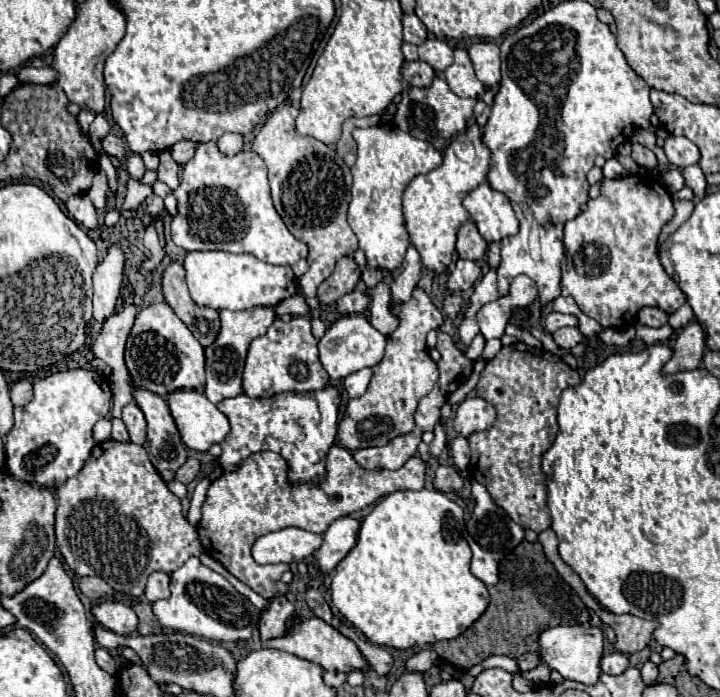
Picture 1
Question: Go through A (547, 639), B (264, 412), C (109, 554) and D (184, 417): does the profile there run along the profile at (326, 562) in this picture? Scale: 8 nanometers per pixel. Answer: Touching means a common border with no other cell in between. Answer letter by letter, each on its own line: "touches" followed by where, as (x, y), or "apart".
A: apart
B: apart
C: apart
D: apart

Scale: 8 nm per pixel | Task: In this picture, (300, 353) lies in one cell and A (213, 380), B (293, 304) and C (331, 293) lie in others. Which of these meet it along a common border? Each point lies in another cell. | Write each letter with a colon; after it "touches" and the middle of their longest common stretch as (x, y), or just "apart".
A: touches (247, 351)
B: touches (301, 315)
C: apart

